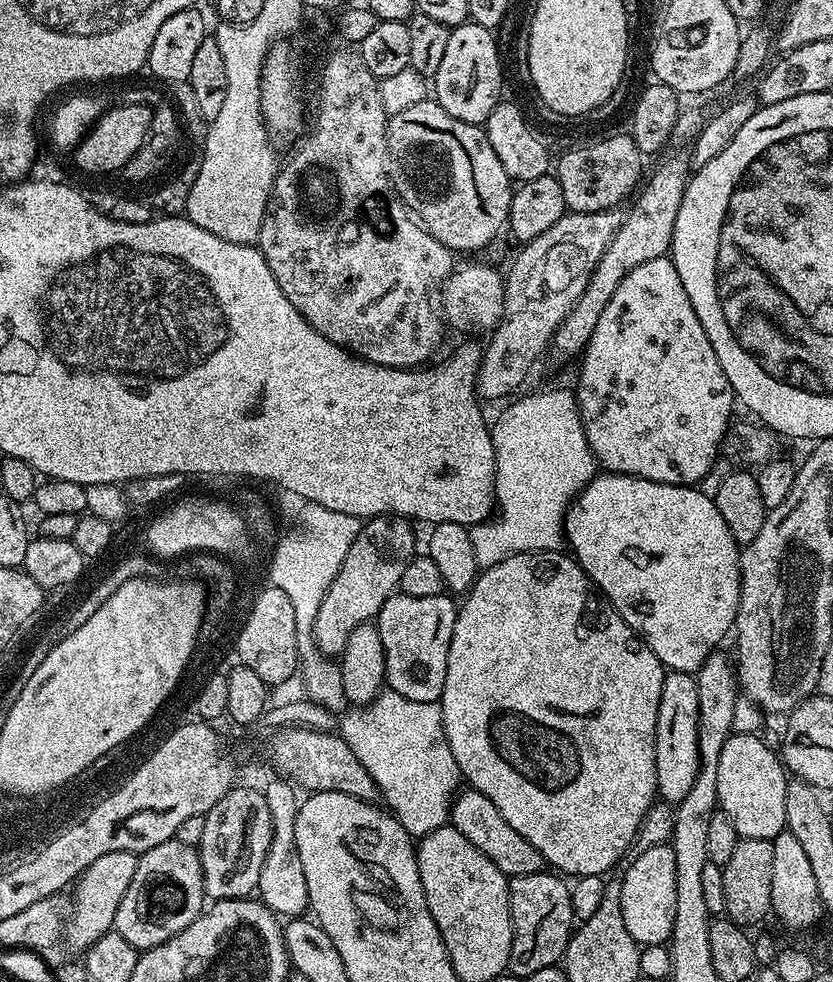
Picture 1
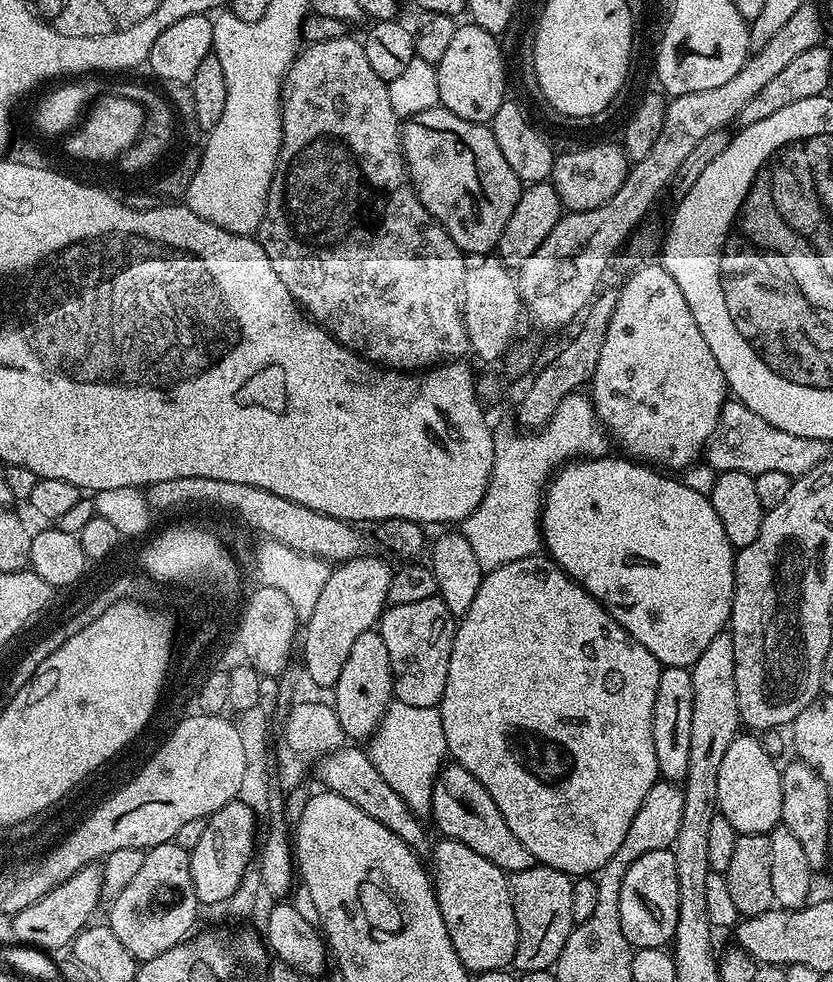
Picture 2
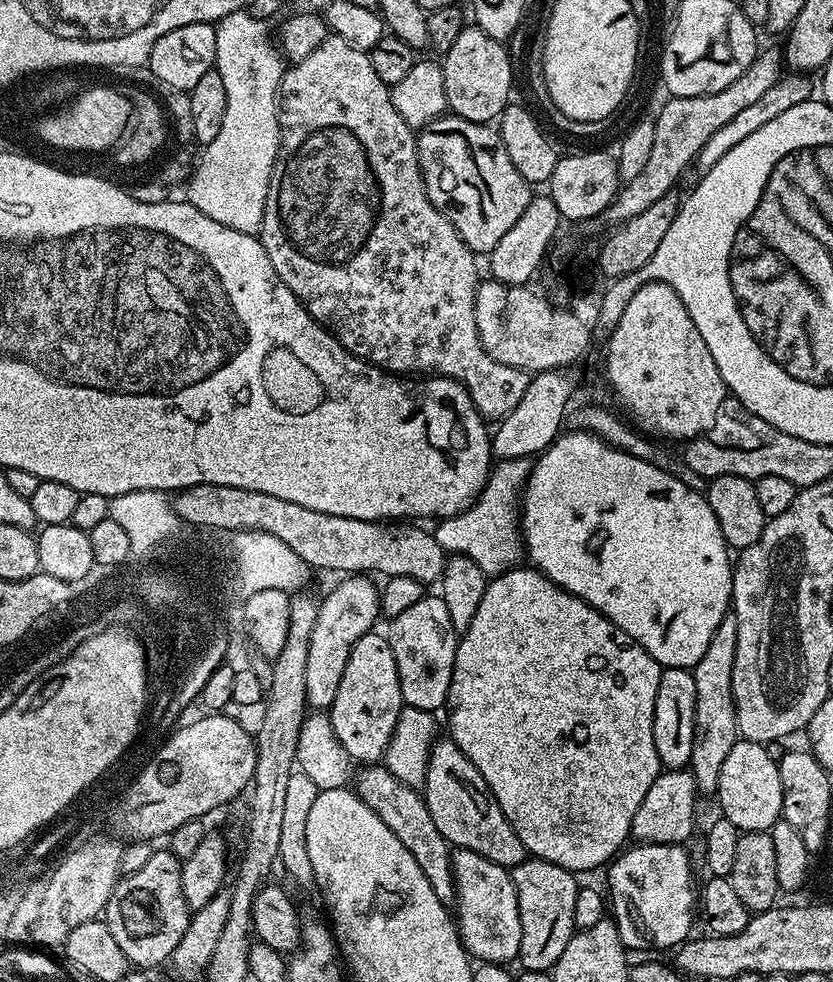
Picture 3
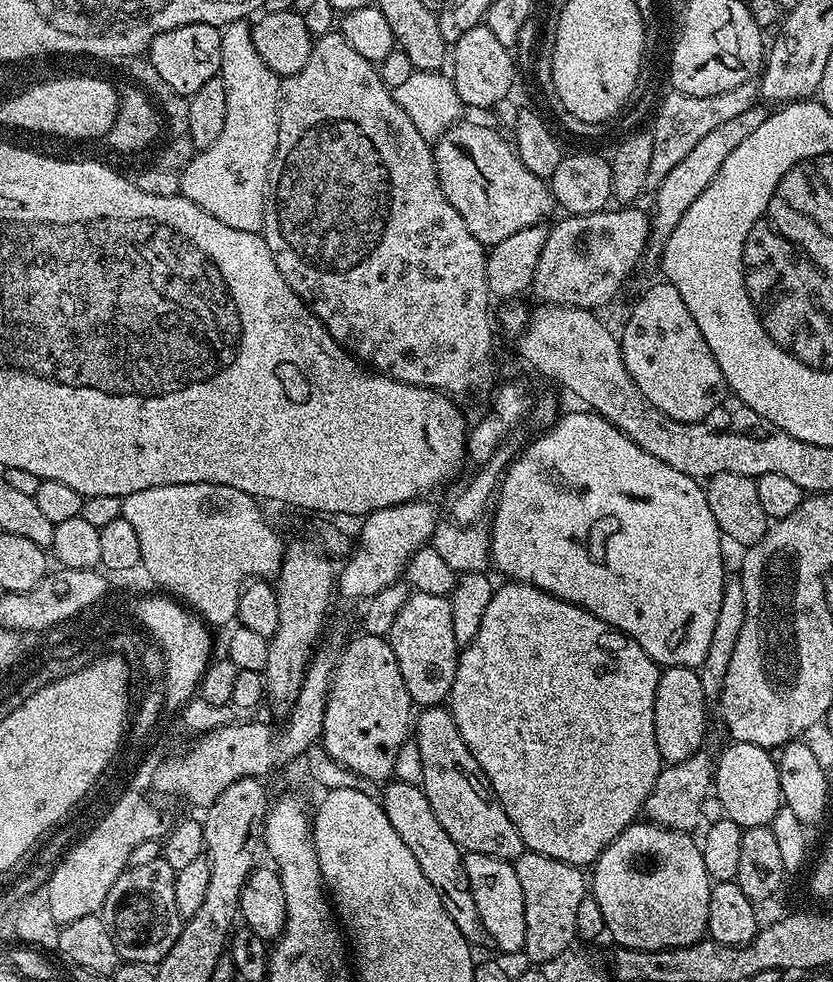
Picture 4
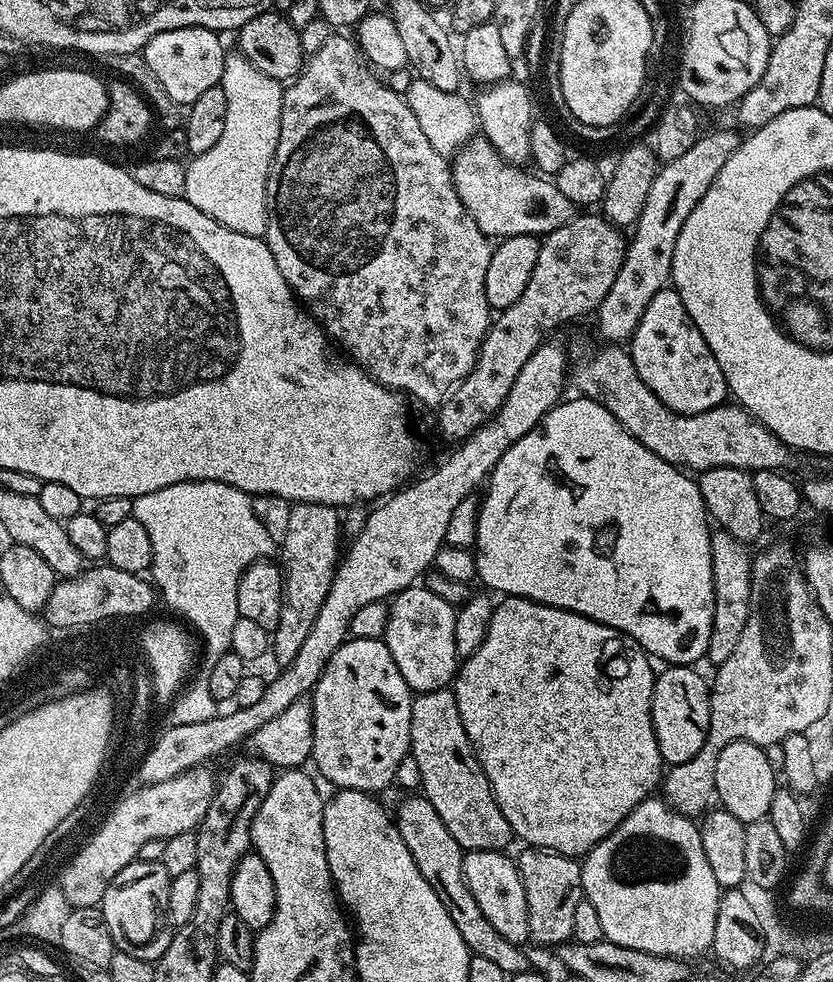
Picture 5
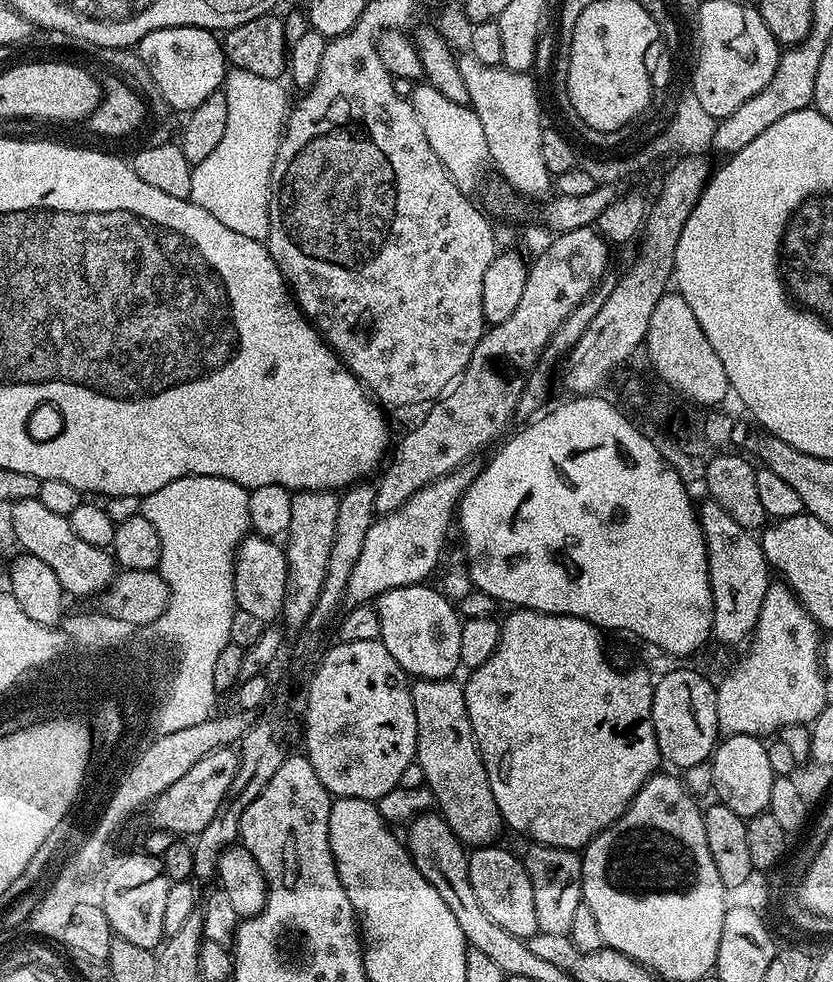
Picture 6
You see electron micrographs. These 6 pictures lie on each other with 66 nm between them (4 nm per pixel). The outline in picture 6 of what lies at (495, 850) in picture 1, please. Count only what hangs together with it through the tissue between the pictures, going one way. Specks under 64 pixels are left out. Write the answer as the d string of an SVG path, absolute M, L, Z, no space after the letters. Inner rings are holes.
M447 680L411 681L414 718L418 722L418 742L415 763L422 766L426 787L432 792L435 807L450 826L450 830L465 846L488 846L500 836L502 821L486 766L480 761L480 751L466 714L463 683Z

